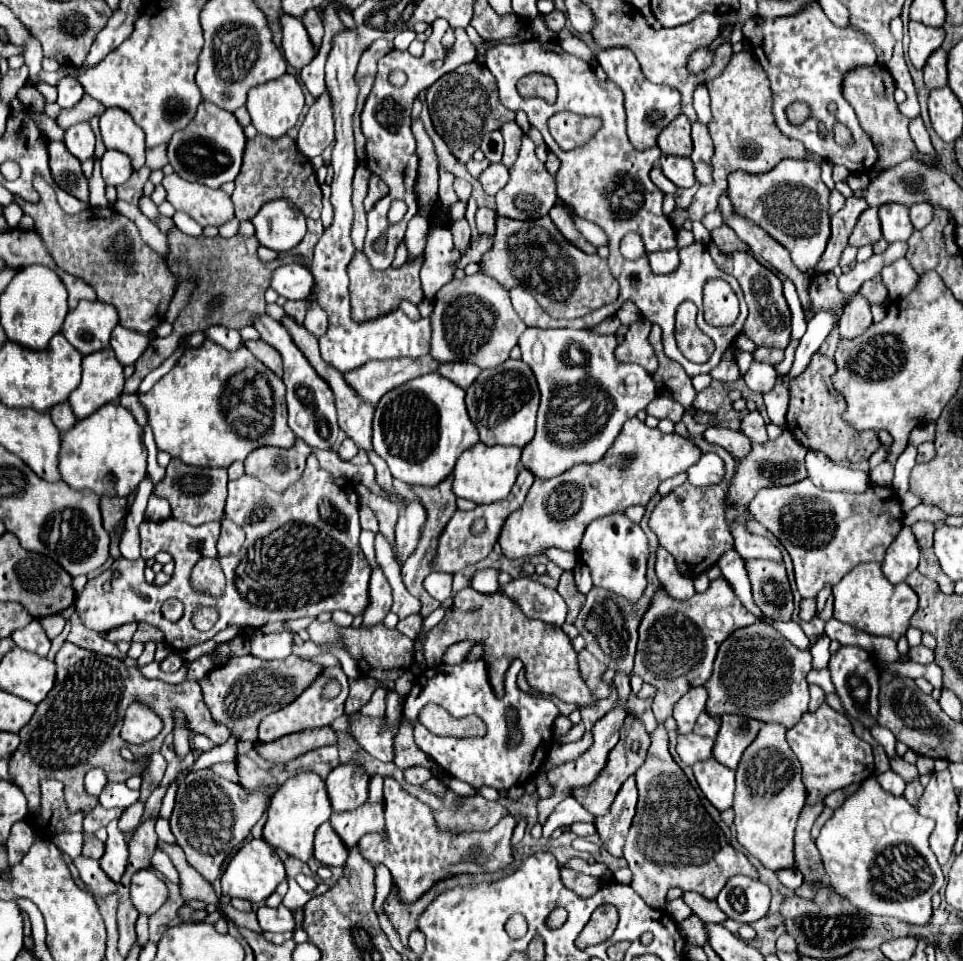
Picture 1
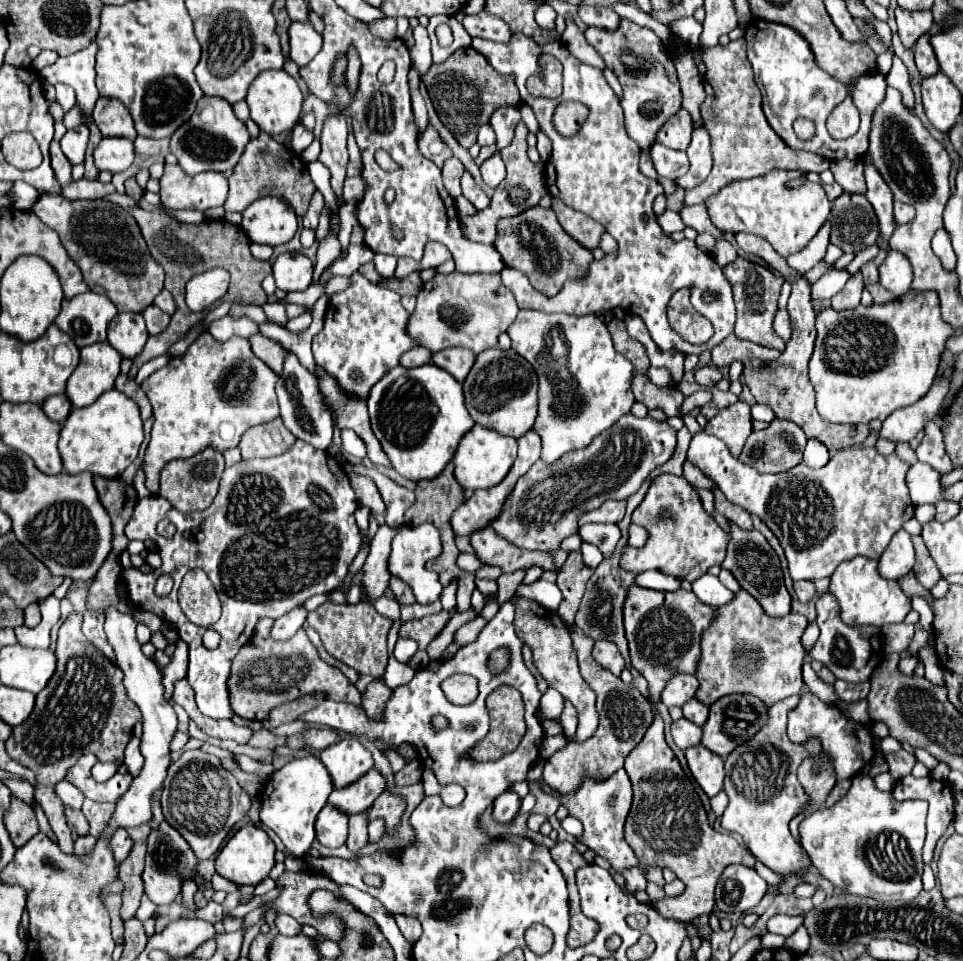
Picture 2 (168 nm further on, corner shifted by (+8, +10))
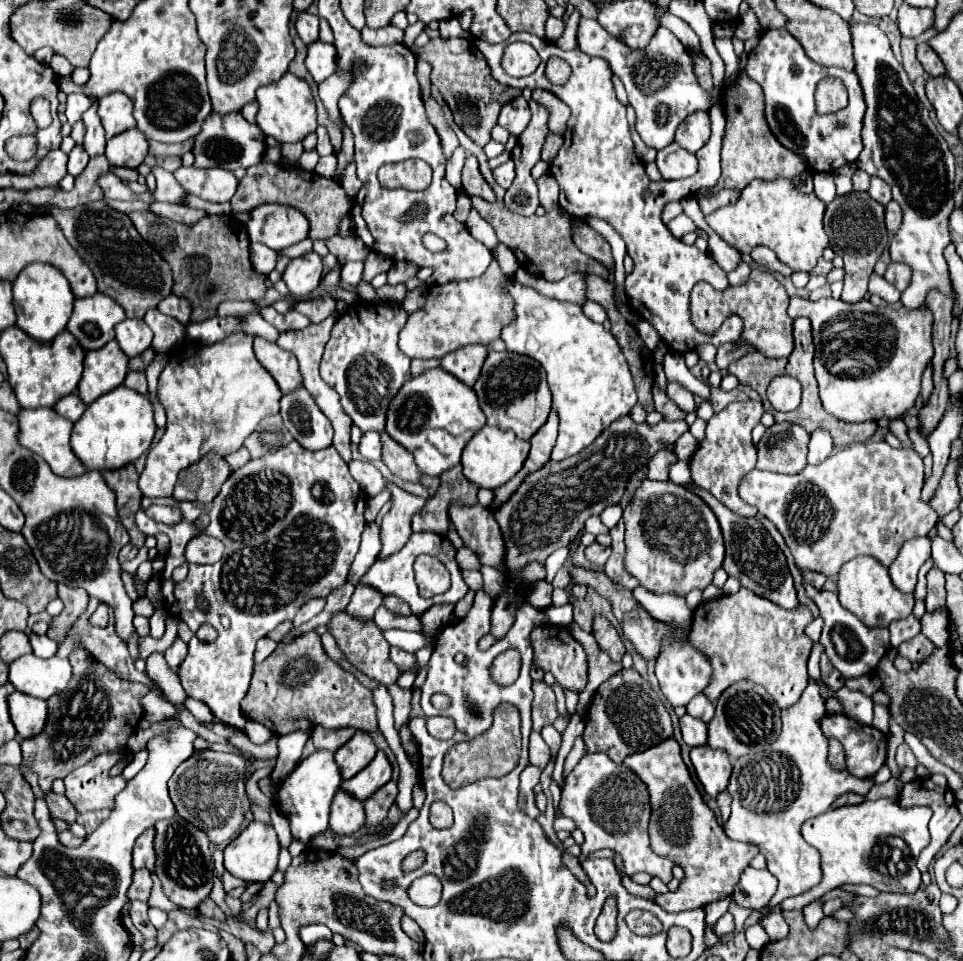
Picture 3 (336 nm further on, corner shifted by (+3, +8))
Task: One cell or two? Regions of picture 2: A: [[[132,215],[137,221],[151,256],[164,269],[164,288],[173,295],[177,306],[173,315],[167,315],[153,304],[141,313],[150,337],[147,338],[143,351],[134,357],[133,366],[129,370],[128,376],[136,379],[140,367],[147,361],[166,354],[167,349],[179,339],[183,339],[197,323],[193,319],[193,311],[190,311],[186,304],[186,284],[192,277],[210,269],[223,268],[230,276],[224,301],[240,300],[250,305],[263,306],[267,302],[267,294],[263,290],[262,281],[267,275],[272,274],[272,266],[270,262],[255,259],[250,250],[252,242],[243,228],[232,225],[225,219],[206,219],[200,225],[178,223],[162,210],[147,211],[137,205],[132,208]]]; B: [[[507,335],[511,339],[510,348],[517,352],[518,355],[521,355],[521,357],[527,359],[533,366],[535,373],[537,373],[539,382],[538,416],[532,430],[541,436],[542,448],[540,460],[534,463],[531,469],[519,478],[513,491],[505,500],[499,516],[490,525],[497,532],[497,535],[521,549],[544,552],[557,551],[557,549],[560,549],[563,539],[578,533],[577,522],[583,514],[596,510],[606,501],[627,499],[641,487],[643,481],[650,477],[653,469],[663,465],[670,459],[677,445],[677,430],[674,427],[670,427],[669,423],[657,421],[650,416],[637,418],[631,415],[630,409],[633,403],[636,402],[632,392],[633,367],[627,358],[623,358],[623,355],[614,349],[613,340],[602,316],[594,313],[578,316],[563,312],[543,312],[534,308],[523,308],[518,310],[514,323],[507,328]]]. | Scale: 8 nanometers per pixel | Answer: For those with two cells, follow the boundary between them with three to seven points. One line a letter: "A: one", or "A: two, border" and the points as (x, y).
A: two, border (172, 315), (164, 330), (150, 336)
B: two, border (629, 413), (623, 414), (585, 446), (577, 450), (570, 450), (550, 463), (540, 460)

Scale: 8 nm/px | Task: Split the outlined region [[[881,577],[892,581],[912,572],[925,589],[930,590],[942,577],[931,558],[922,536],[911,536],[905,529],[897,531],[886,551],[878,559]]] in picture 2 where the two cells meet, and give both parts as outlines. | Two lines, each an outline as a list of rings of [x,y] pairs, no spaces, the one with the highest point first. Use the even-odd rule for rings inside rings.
[[[901,529],[893,535],[886,551],[878,559],[879,574],[884,579],[898,581],[912,572],[915,560],[916,551],[912,536],[905,529]]]
[[[912,536],[912,543],[914,544],[914,551],[916,551],[916,560],[912,573],[915,574],[917,581],[925,589],[930,590],[942,577],[936,566],[935,561],[931,558],[922,536]]]

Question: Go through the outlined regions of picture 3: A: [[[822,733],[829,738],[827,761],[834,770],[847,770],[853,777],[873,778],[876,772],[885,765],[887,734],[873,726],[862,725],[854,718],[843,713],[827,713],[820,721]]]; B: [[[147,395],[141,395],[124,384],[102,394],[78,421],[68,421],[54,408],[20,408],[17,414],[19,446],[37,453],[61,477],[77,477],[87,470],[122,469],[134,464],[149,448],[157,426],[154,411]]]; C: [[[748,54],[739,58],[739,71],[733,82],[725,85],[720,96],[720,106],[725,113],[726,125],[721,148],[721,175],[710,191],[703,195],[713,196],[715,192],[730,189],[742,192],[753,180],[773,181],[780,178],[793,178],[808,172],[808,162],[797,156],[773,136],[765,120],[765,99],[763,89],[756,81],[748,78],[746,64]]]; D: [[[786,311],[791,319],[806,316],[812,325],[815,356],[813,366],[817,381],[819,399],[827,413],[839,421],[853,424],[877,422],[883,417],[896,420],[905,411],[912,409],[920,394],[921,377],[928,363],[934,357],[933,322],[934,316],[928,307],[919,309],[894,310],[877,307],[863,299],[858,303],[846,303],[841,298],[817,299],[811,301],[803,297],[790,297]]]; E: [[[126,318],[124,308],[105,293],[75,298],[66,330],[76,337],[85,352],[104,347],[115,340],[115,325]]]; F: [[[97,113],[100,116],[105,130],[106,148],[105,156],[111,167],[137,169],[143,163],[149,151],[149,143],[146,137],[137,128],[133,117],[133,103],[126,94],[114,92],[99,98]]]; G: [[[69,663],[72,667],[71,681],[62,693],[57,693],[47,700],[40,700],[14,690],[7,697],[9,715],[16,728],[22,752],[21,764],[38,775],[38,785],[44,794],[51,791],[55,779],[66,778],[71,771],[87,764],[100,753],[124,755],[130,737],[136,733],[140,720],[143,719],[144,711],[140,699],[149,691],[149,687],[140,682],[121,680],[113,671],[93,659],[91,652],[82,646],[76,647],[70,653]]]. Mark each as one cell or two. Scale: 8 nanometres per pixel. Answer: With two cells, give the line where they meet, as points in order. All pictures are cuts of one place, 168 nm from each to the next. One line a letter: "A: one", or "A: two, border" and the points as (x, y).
A: two, border (829, 738), (835, 738), (841, 744), (847, 769)
B: two, border (73, 422), (69, 445), (77, 459), (87, 469)
C: one
D: one
E: one
F: two, border (136, 128), (128, 128), (106, 139)
G: two, border (46, 700), (46, 719), (41, 730), (33, 736), (20, 737), (18, 739)

